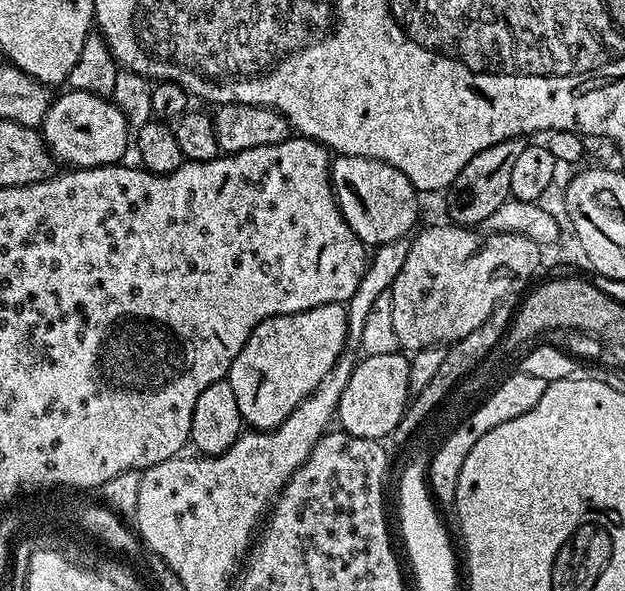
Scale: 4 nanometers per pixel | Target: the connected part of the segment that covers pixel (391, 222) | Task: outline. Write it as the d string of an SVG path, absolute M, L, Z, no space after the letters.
M334 155L331 160L331 183L337 209L366 247L378 248L402 240L414 231L419 193L410 180L404 179L401 172L390 164L366 156Z

